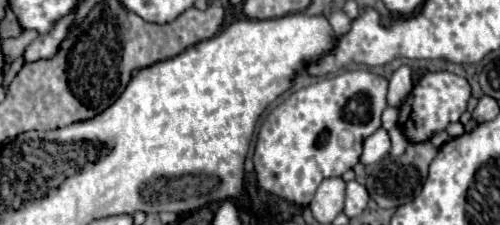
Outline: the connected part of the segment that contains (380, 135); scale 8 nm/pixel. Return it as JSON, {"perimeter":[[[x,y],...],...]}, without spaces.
{"perimeter":[[[380,128],[376,130],[366,142],[364,142],[364,152],[360,156],[360,162],[362,164],[374,164],[374,162],[380,162],[386,154],[390,152],[390,136],[388,136],[388,130],[386,128]]]}

